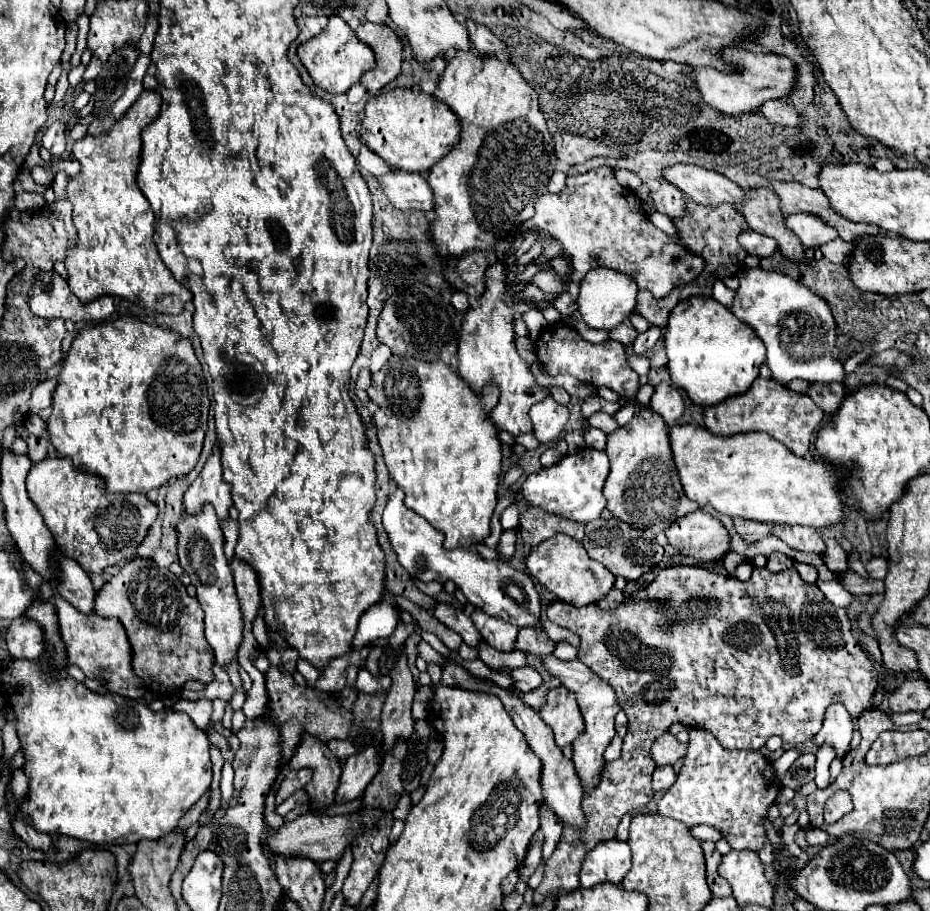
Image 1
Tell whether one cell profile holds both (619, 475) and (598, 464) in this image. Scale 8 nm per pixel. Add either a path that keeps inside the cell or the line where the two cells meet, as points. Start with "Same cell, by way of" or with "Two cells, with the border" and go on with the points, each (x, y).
Two cells, with the border (604, 450), (606, 452), (606, 455), (608, 456), (610, 464), (609, 475), (606, 479), (603, 488), (603, 494), (607, 501), (607, 507)

